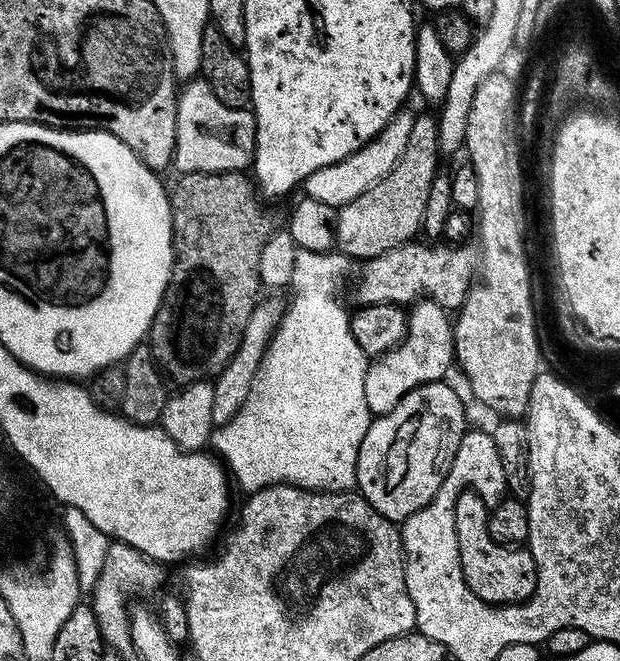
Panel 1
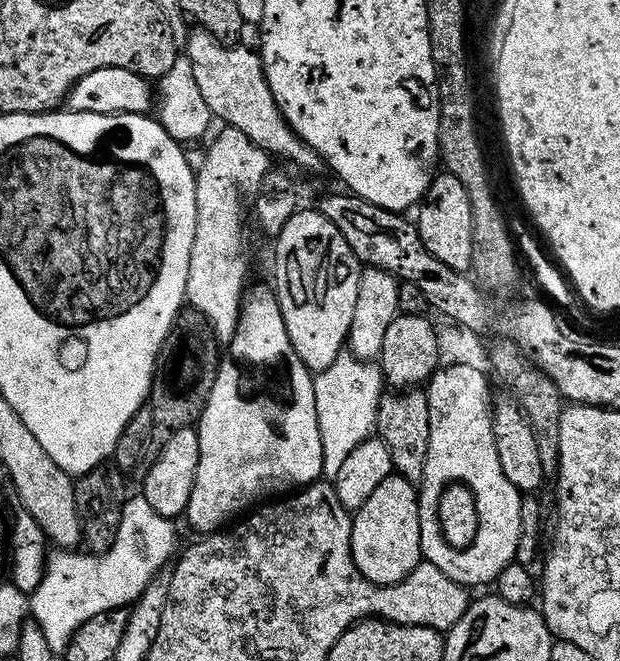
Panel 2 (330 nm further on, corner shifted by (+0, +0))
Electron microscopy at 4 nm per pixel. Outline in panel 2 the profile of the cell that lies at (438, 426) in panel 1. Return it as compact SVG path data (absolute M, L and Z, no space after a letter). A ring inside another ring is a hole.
M393 474L373 490L360 508L355 509L352 516L352 557L358 570L370 582L402 582L402 578L406 578L406 574L420 563L419 501L417 485Z

